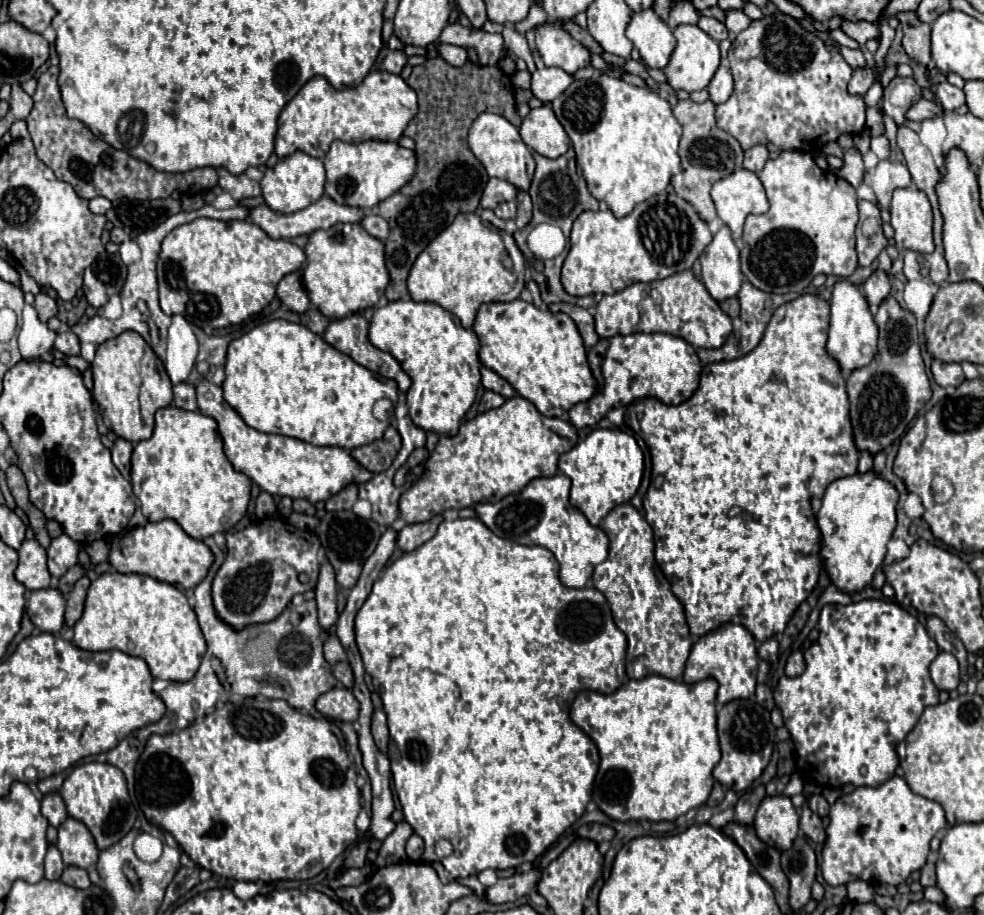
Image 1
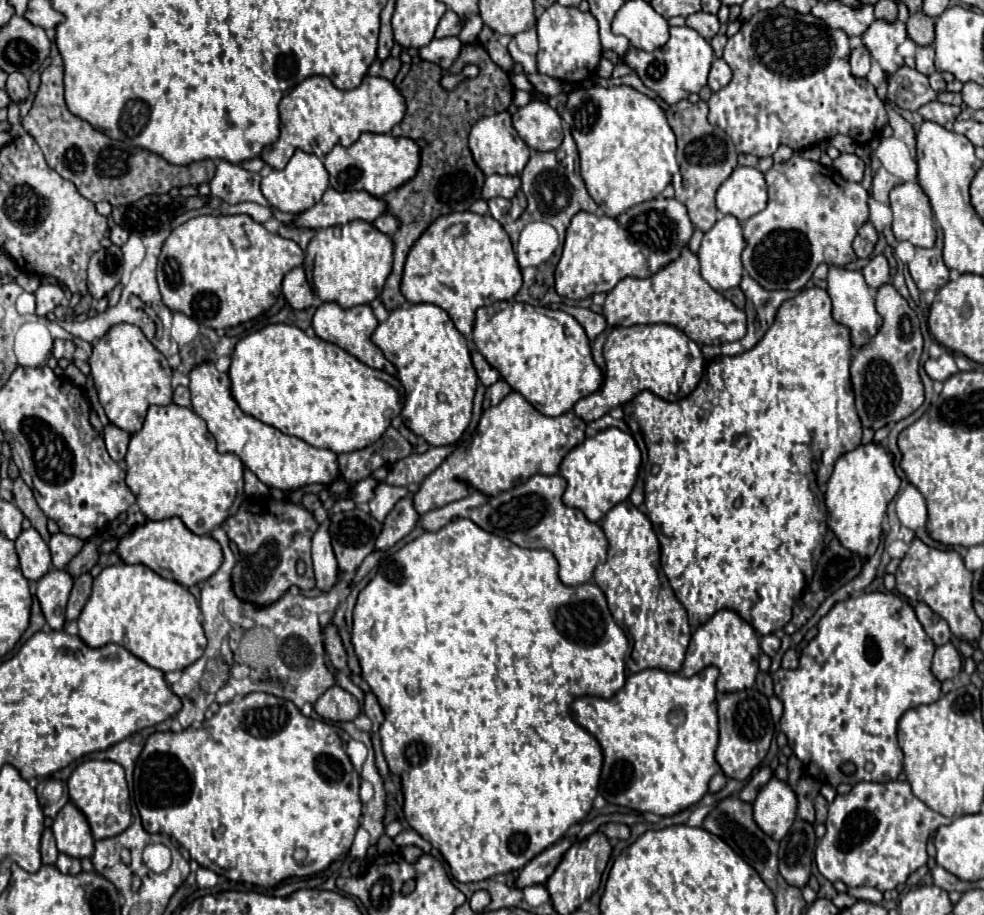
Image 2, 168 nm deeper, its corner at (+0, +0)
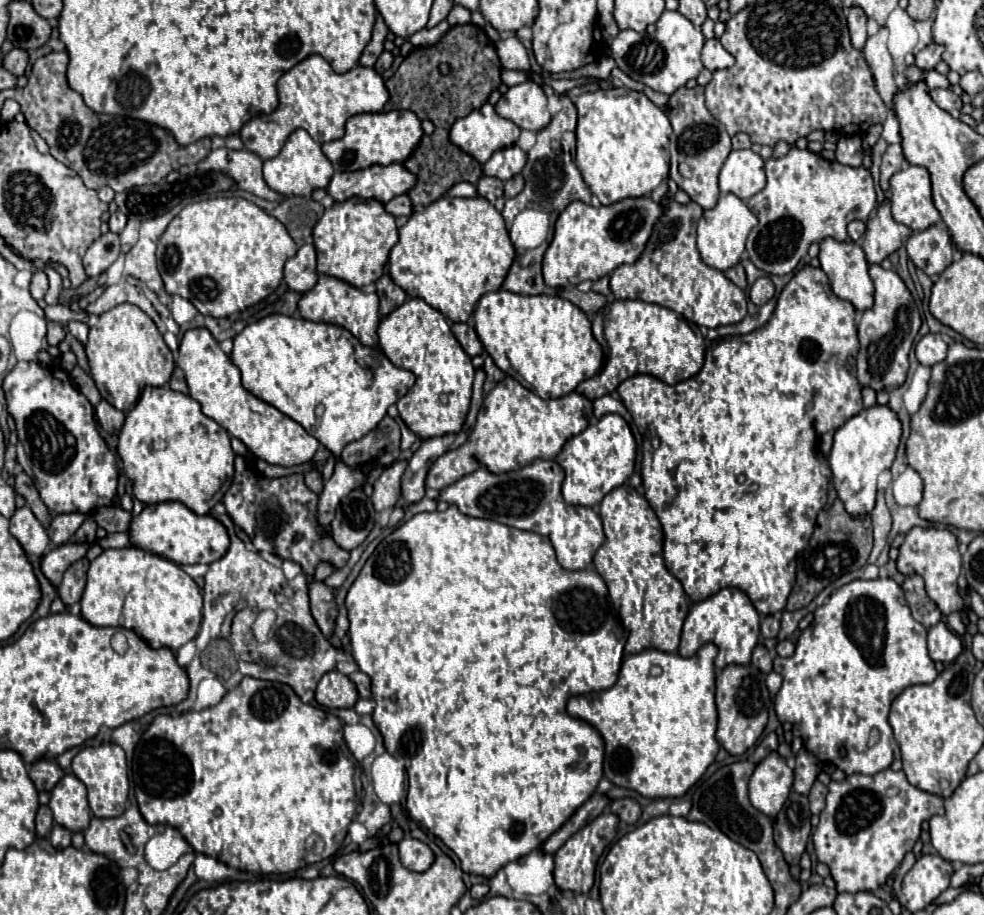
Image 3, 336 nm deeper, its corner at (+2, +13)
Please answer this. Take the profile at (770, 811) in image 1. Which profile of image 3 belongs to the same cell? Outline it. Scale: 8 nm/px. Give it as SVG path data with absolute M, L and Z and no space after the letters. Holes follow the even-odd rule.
M768 753L754 769L748 789L750 789L750 803L766 813L768 817L776 817L782 809L784 801L788 799L792 787L794 773L786 765L786 761L776 753Z

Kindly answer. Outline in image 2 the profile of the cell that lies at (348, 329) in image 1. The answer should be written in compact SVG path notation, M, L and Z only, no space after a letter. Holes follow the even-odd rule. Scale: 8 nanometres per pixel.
M324 302L324 304L316 310L316 314L314 314L314 318L312 318L312 328L314 328L314 332L316 332L318 338L322 338L322 340L326 340L326 342L330 342L330 344L340 346L342 350L346 350L348 354L356 356L360 362L368 364L370 368L378 368L378 370L386 370L388 374L396 374L396 368L392 366L392 362L388 362L388 360L384 358L382 350L380 350L378 346L374 346L372 340L370 340L370 336L372 336L372 332L374 332L376 326L378 326L378 320L376 320L376 316L372 314L372 308L366 306L366 304L354 306L354 308L348 308L348 310L342 310L342 308L340 308L338 304L334 304L334 302Z

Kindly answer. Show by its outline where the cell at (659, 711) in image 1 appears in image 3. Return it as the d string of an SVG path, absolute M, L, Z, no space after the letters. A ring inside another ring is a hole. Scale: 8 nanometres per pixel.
M714 643L702 645L698 653L692 657L680 657L678 653L664 653L658 649L644 649L640 653L628 655L622 661L618 681L606 689L596 693L586 693L572 697L568 701L568 715L574 719L582 719L596 727L606 743L606 763L604 777L614 785L628 787L638 791L644 797L660 799L660 797L682 797L708 769L718 753L716 741L717 708L715 703L715 665L714 657L718 649ZM658 665L662 669L660 675L652 675L650 667Z

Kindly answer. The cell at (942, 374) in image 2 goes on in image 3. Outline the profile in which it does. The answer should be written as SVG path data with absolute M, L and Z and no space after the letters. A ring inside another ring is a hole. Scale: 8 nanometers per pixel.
M928 333L916 343L914 353L916 353L916 359L920 365L932 367L934 363L940 363L946 359L946 349L948 349L948 345L940 337L940 333Z

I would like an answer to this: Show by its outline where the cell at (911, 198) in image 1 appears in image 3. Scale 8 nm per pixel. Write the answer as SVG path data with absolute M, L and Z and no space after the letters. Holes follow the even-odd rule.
M908 165L890 179L890 201L894 221L922 231L940 219L938 209L932 203L930 173L926 167Z

